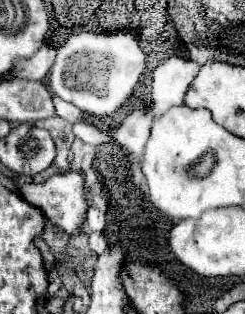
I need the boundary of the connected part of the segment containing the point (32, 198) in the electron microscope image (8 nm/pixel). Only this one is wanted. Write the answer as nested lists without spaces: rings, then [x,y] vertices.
[[[72,169],[68,173],[58,173],[58,175],[48,177],[44,183],[26,183],[26,185],[22,185],[20,193],[30,205],[42,209],[48,221],[52,221],[54,225],[60,225],[68,235],[82,233],[82,225],[84,225],[86,213],[90,209],[88,197],[92,195],[84,173],[80,173],[76,169]]]

